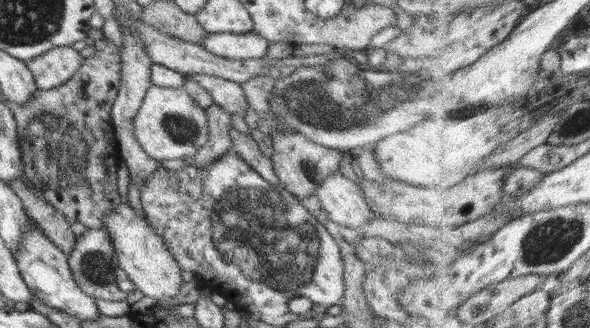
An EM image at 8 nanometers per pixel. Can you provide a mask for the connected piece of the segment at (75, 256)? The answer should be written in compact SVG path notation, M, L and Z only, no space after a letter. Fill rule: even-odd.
M89 229L76 239L75 248L67 256L67 262L78 288L94 299L110 301L126 300L129 292L135 290L128 274L120 270L117 264L110 237L100 229Z

